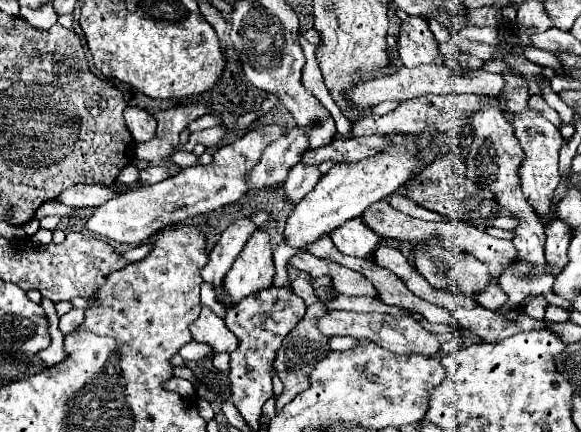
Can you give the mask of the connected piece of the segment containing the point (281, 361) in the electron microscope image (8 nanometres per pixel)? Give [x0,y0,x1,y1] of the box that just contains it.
[274,303,330,411]

